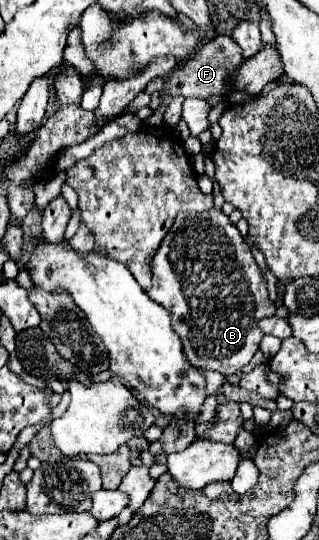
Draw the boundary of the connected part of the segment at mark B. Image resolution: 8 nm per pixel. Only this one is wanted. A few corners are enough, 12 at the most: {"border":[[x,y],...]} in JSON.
{"border":[[219,209],[181,213],[151,261],[185,359],[229,377],[275,315]]}

